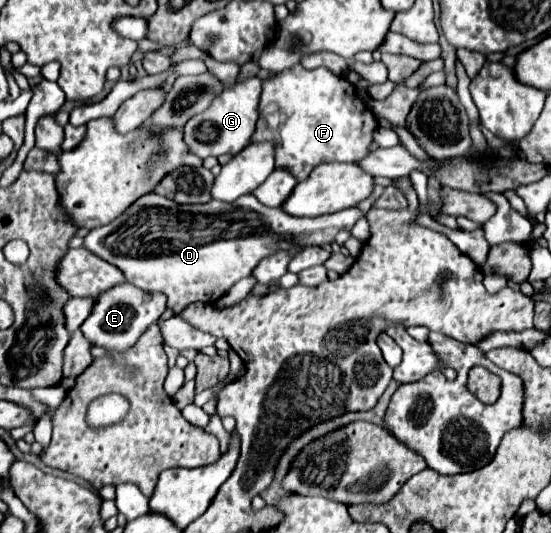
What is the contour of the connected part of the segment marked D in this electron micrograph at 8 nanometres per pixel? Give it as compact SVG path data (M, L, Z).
M149 192L137 198L111 224L89 230L83 246L117 266L129 284L149 292L163 292L167 306L179 314L193 302L213 304L219 300L235 282L249 276L257 260L279 250L331 244L341 230L351 232L361 218L367 218L367 212L359 206L317 218L295 218L279 208L261 204L251 194L231 204L217 200L207 204L177 204Z

